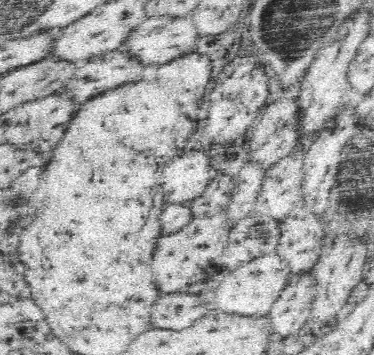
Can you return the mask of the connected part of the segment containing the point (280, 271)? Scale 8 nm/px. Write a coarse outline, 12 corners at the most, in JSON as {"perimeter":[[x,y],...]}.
{"perimeter":[[273,258],[212,285],[212,311],[266,317],[293,277]]}

